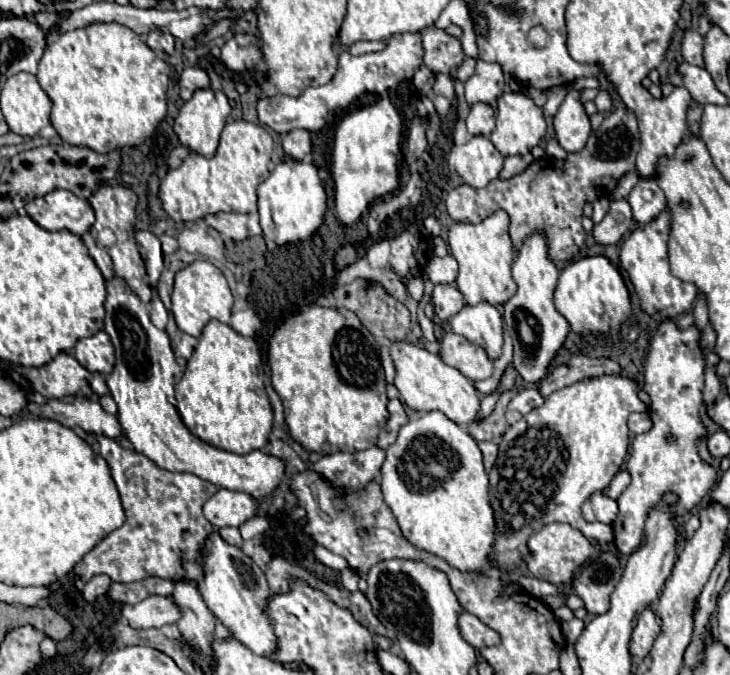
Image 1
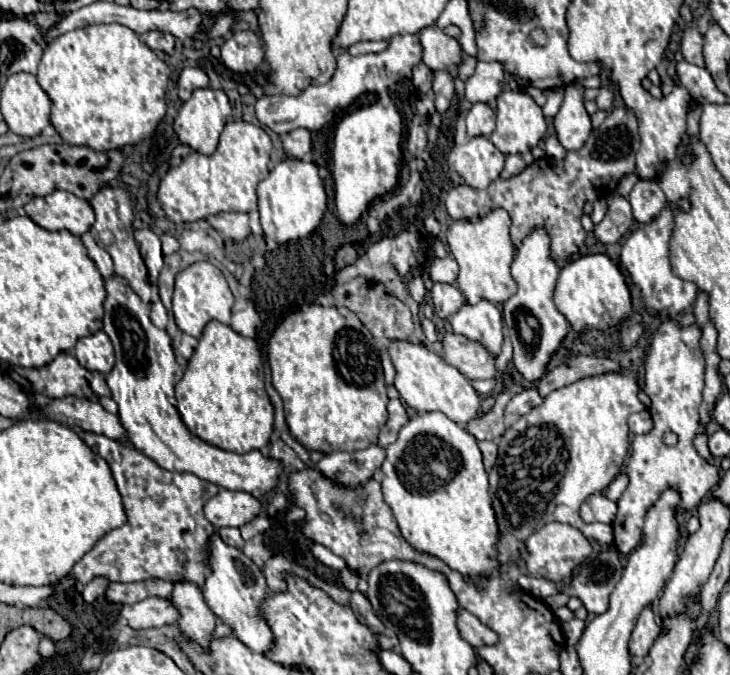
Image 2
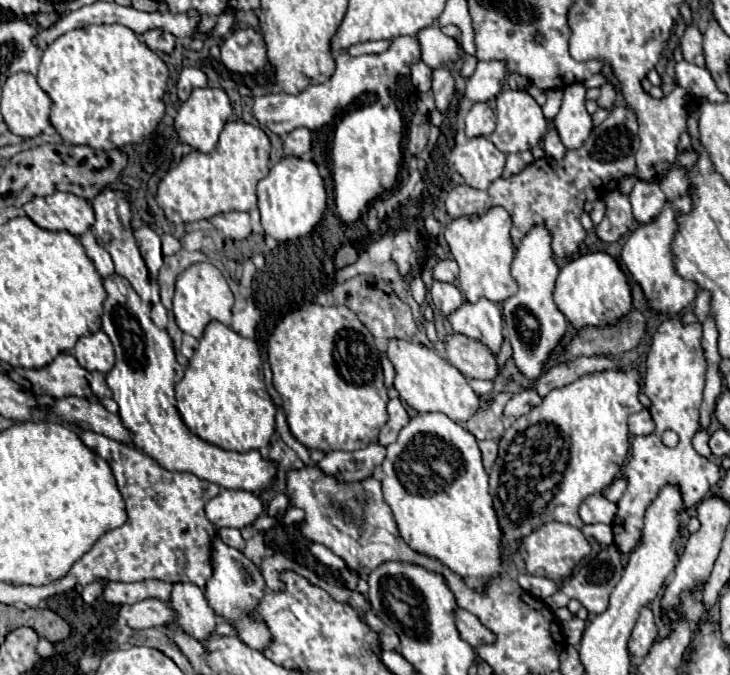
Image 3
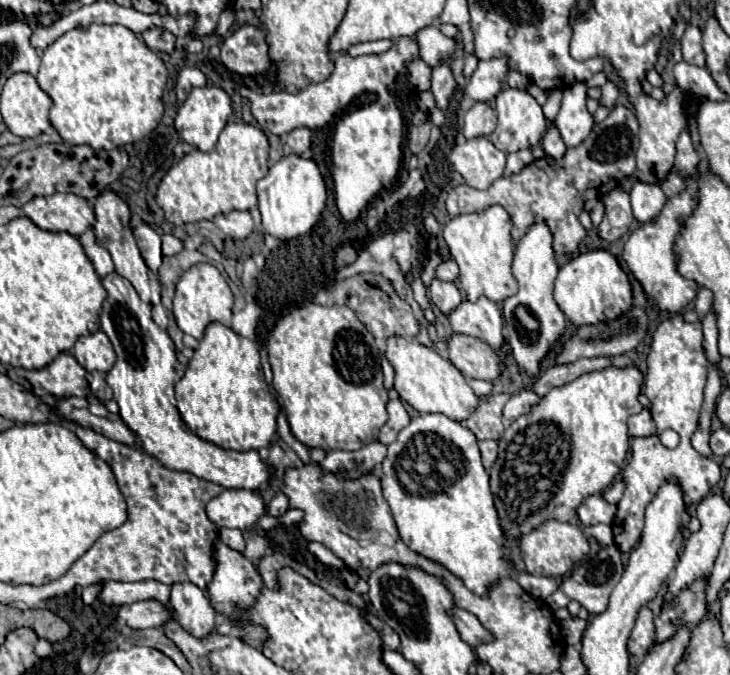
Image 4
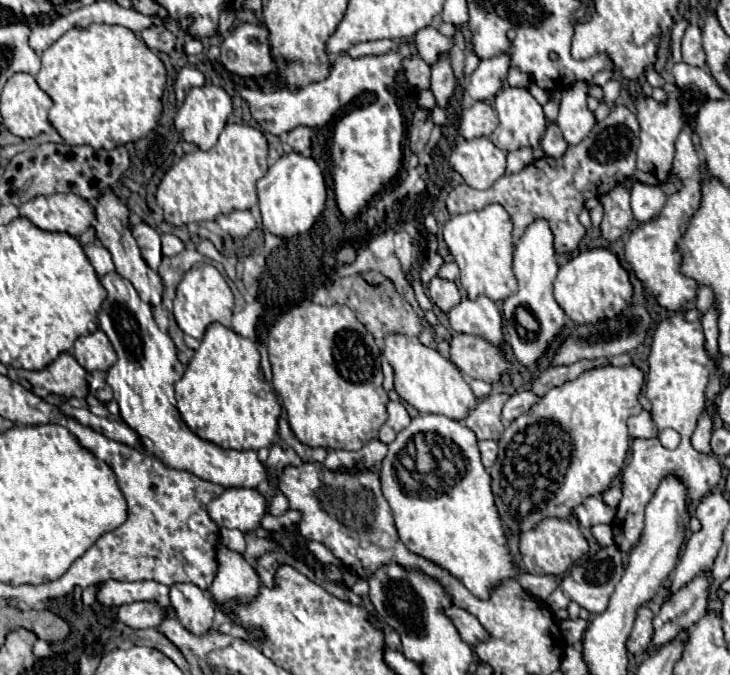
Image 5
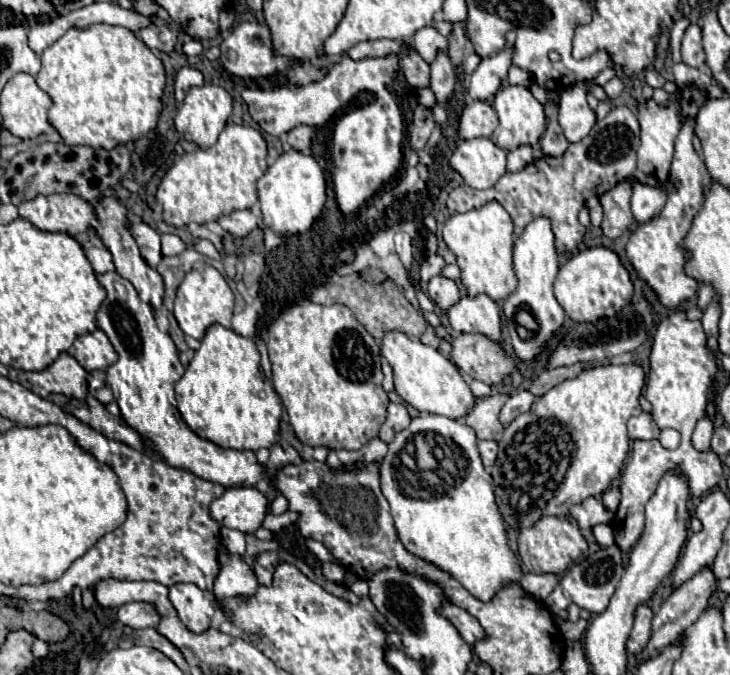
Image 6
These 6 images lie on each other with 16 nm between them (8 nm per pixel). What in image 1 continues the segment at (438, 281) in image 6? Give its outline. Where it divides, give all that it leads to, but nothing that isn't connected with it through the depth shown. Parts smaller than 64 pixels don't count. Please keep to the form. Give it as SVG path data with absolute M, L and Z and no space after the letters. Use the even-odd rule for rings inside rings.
M438 284L434 286L432 292L432 302L434 302L434 312L442 322L448 322L454 314L458 314L464 306L464 298L460 296L460 290L454 286L444 286Z

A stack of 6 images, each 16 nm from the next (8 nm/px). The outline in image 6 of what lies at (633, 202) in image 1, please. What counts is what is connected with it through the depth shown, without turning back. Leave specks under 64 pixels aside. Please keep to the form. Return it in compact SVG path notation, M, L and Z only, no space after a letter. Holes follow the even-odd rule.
M640 182L632 184L632 214L638 222L648 222L658 216L666 204L666 194L662 188L652 188Z

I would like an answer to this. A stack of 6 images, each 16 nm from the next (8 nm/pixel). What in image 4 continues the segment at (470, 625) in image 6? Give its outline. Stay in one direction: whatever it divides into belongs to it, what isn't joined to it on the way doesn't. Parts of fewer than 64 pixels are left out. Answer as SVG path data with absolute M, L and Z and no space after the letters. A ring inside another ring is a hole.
M454 608L452 616L454 616L454 624L460 632L460 638L464 642L468 642L472 648L476 648L478 644L484 644L484 642L492 642L492 638L494 638L492 632L488 632L474 614L470 614L462 608Z

